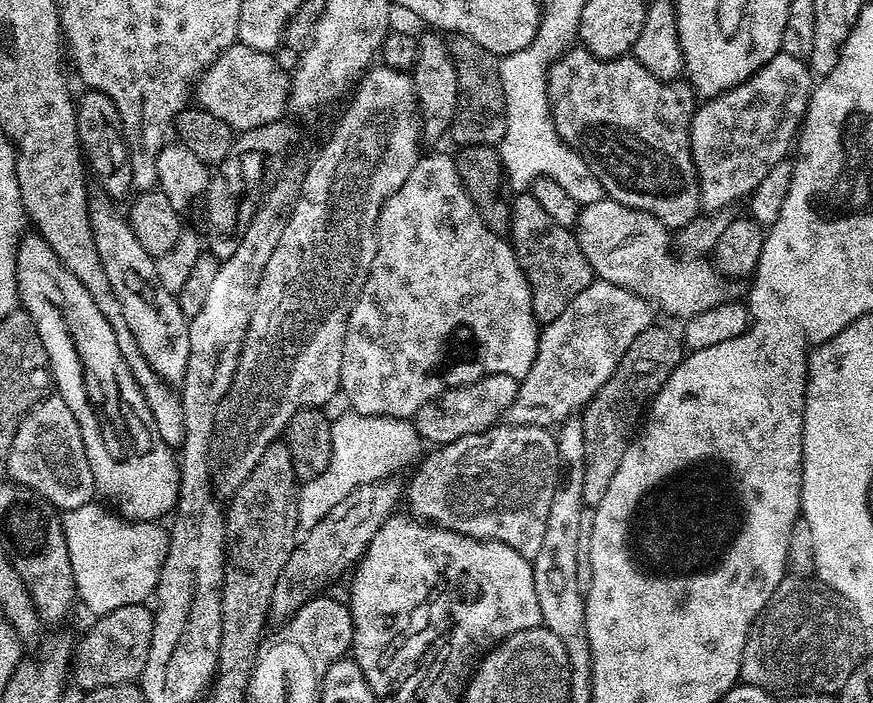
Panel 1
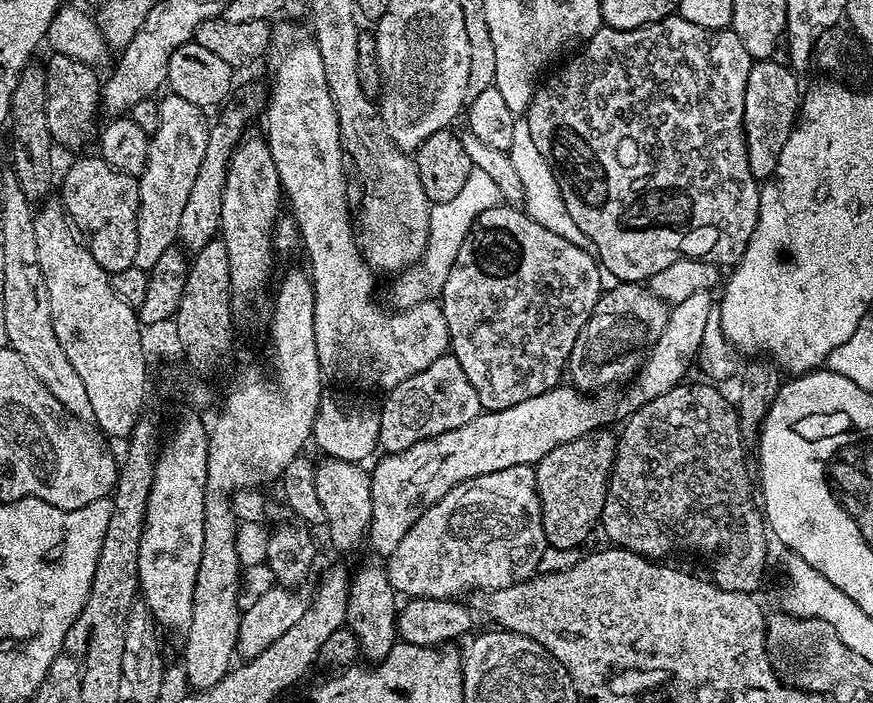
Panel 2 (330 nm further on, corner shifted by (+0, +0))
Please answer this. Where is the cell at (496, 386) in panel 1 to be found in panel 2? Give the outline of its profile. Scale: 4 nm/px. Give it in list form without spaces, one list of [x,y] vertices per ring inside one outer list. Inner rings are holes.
[[[445,354],[437,358],[426,370],[406,378],[398,387],[393,388],[391,392],[383,397],[384,405],[378,408],[380,417],[380,443],[379,447],[385,453],[404,452],[414,446],[419,440],[432,439],[436,435],[446,434],[447,431],[458,430],[465,426],[477,415],[482,412],[480,399],[462,366],[458,366],[456,357],[451,354]]]

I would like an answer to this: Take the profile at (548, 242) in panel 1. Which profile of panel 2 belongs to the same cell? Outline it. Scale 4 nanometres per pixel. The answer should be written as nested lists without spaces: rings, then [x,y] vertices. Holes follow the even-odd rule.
[[[497,206],[483,210],[482,214],[478,214],[477,220],[470,227],[469,234],[458,249],[458,256],[454,259],[454,264],[450,268],[449,278],[446,280],[438,303],[446,318],[451,355],[456,357],[458,366],[462,366],[466,378],[470,378],[483,411],[506,410],[507,407],[516,406],[518,402],[523,402],[528,398],[536,398],[540,394],[546,394],[551,388],[561,383],[560,375],[565,375],[568,356],[572,352],[580,327],[587,322],[589,314],[592,313],[594,306],[599,302],[602,295],[600,276],[602,277],[601,265],[589,249],[574,246],[574,242],[562,238],[558,233],[552,232],[546,226],[539,224],[537,220],[533,220],[527,211],[516,206]]]

